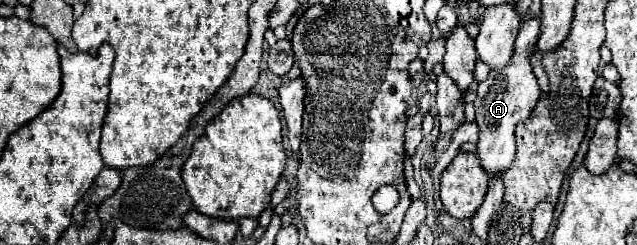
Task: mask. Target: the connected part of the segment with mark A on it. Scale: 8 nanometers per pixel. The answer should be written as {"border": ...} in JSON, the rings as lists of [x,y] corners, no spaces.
{"border":[[[539,17],[531,21],[523,21],[517,41],[515,41],[515,53],[511,59],[511,65],[505,65],[501,69],[495,69],[489,73],[489,77],[479,83],[477,97],[473,101],[475,105],[475,123],[479,127],[479,141],[477,141],[477,155],[487,171],[489,177],[503,175],[509,165],[515,159],[515,125],[519,121],[525,121],[535,107],[539,99],[539,85],[531,71],[529,55],[535,51],[535,43],[539,37]]]}

